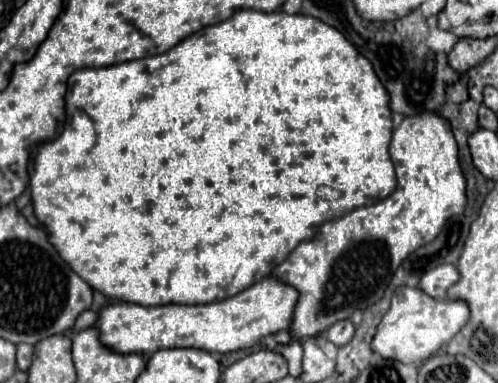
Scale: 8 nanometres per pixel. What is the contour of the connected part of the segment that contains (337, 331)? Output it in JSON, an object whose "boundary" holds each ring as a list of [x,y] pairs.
{"boundary":[[[340,320],[340,322],[332,324],[332,328],[328,328],[326,336],[336,346],[348,344],[352,340],[352,336],[354,336],[354,324],[352,324],[352,320]]]}

